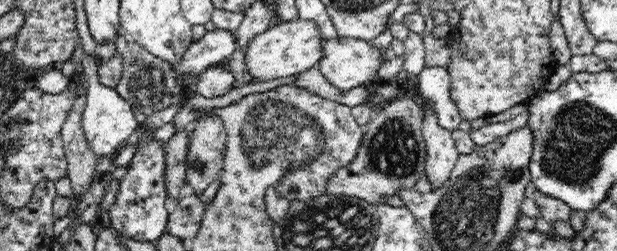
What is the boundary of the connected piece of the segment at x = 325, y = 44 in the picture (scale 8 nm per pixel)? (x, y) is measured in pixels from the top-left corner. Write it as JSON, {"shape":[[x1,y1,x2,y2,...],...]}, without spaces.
{"shape":[[335,36,334,38,321,38,320,44,322,56,318,61,317,68,341,90,353,89,375,82,374,78,378,75,379,69,391,57,391,48,388,47,385,50,385,48,378,47,373,40]]}

